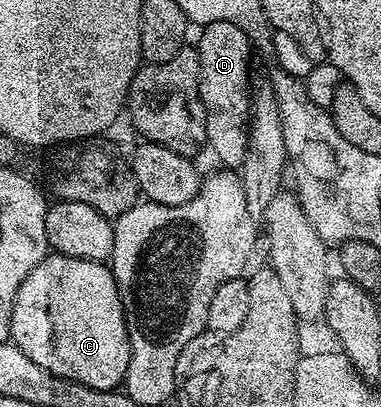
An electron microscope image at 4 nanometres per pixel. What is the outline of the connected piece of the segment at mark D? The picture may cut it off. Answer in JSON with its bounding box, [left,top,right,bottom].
[195,21,251,169]

